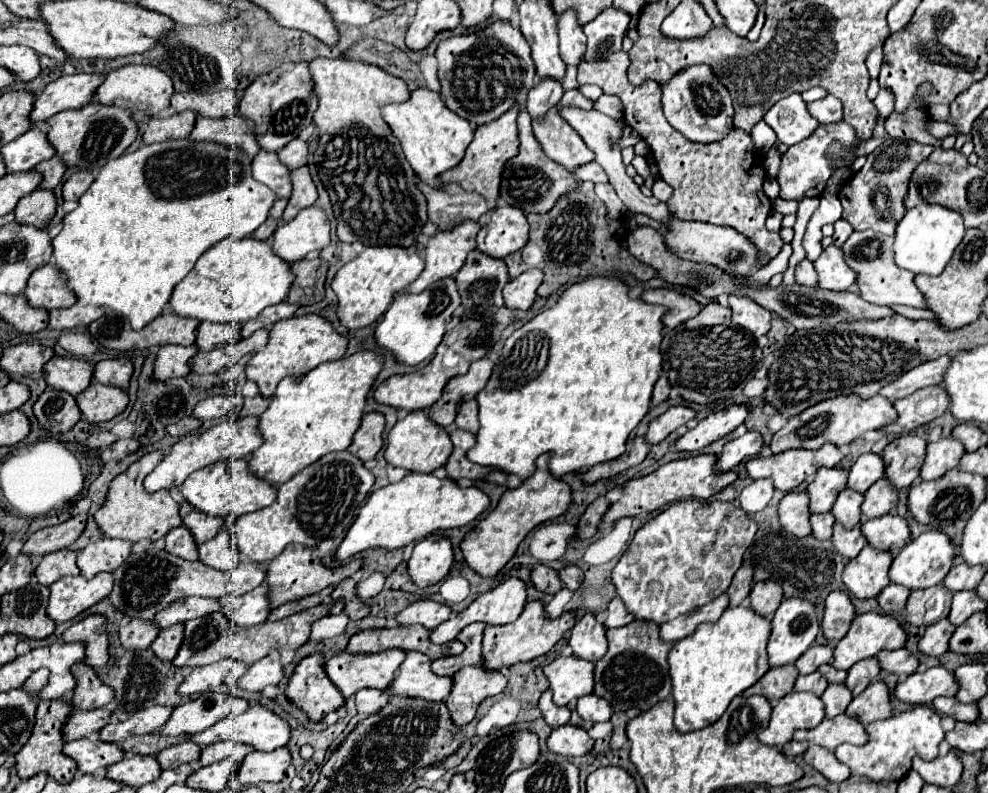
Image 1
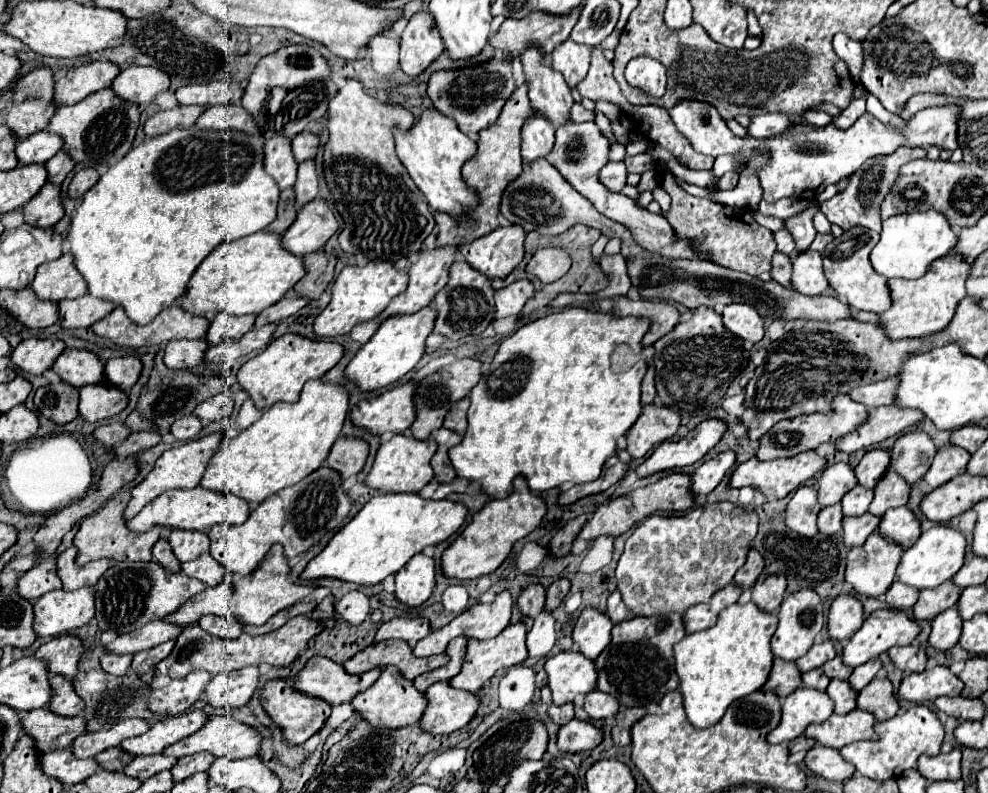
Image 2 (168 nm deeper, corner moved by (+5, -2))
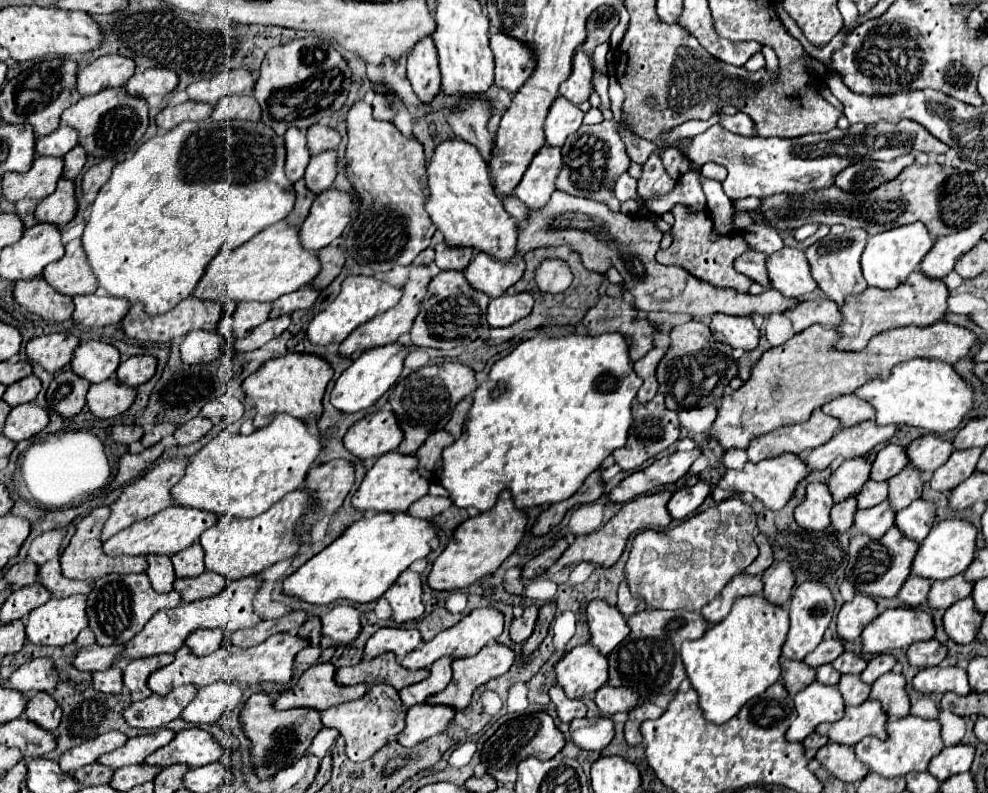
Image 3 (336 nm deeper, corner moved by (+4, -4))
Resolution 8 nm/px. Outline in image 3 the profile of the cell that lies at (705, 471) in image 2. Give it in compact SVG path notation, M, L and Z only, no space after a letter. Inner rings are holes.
M698 480L690 488L678 490L666 506L668 512L670 512L670 518L672 520L684 520L686 516L690 516L706 500L708 492L710 492L710 486L704 480Z

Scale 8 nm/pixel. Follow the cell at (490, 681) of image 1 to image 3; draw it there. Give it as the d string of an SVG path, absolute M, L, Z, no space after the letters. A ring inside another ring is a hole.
M416 704L416 706L408 708L406 728L400 732L396 742L406 748L412 748L430 736L442 734L452 718L454 718L454 708L450 708L450 706Z

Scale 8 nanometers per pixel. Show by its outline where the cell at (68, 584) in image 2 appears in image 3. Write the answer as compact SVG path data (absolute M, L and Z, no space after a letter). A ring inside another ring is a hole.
M50 560L38 568L38 582L56 598L66 598L72 594L88 594L90 584L80 580L70 580L60 574L60 562Z

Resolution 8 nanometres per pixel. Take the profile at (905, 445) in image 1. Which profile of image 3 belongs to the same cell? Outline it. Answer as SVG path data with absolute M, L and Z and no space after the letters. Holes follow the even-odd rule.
M926 434L922 438L916 438L908 446L910 462L916 468L920 468L922 472L934 472L936 468L940 468L950 458L952 452L954 452L952 442L942 440L934 434Z

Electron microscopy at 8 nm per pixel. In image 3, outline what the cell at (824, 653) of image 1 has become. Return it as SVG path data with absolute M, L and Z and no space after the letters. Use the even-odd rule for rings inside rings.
M838 638L822 640L822 642L816 646L816 650L810 652L810 654L804 658L804 662L806 662L808 666L812 666L812 668L818 668L818 666L822 666L822 664L834 662L842 652L844 652L844 646L842 646L842 642L840 642Z

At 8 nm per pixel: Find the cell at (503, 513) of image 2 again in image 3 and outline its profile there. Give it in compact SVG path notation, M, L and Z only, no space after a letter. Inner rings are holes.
M502 490L494 508L474 518L468 518L454 530L442 554L432 562L428 586L432 590L458 590L492 574L516 550L518 542L524 536L524 530L526 530L526 514L516 510L510 492Z

